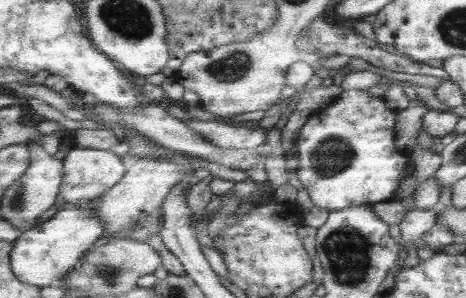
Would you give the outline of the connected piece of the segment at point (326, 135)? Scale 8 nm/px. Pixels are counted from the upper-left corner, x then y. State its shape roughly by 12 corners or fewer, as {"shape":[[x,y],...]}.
{"shape":[[342,91],[299,129],[297,176],[331,212],[393,199],[396,114]]}

